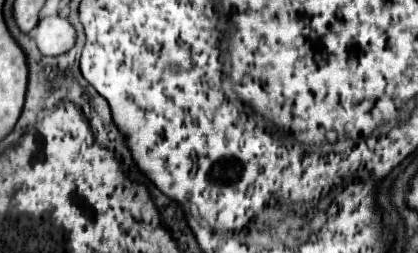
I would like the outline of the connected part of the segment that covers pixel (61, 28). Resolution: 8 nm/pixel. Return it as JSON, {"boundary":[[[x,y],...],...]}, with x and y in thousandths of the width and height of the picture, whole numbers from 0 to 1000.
{"boundary":[[[105,67],[77,123],[100,217],[163,209],[182,170],[182,115],[153,67]]]}

